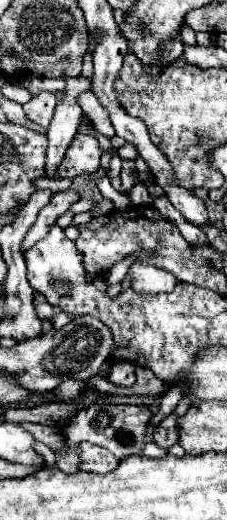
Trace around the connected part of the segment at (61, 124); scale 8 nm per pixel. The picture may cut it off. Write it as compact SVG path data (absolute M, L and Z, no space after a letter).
M85 77L67 79L63 99L55 107L55 115L47 129L49 147L47 147L45 173L49 179L59 179L59 165L77 133L77 127L79 127L79 121L83 115L79 103L77 103L77 95L83 91L89 91L89 79L85 79Z

